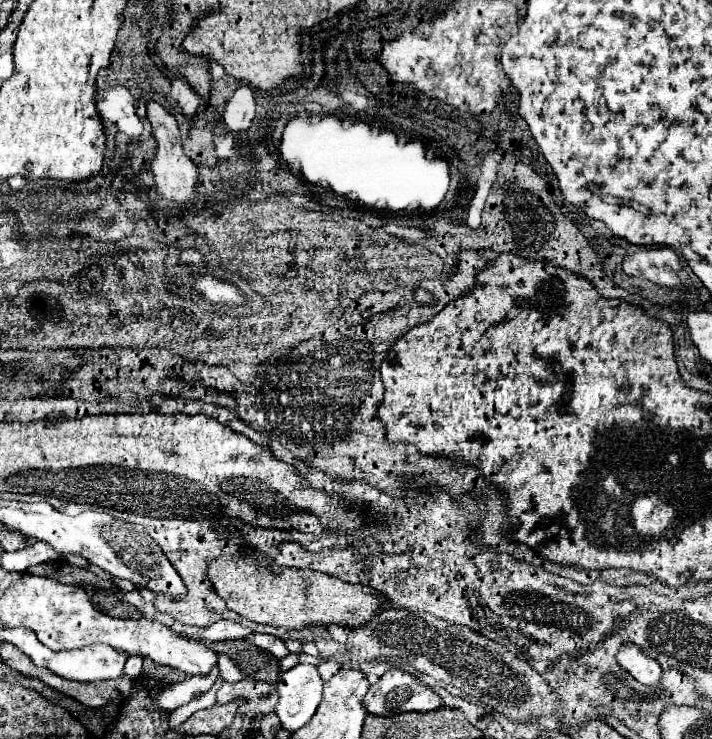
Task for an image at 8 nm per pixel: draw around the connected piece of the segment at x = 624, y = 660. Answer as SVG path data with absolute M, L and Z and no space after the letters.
M623 643L615 655L621 669L625 669L631 677L641 681L647 687L657 687L661 679L661 667L655 659L647 657L637 645Z

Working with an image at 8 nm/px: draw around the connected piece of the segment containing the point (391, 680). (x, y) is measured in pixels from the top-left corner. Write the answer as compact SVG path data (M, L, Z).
M389 669L375 685L369 687L363 705L373 715L395 715L403 711L433 711L443 705L441 697L417 677Z

